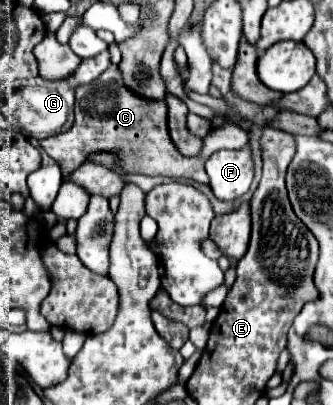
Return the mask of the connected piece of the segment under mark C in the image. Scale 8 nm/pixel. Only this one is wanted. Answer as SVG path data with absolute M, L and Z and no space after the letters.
M110 66L106 72L100 74L100 80L96 80L96 88L92 86L78 86L76 88L76 120L74 126L66 132L66 134L58 134L58 146L46 146L48 152L52 154L52 158L60 164L62 174L70 174L74 172L92 152L120 152L120 156L124 156L124 164L120 164L120 174L122 178L128 178L128 174L144 174L144 176L166 176L166 178L188 178L194 182L202 182L208 184L208 176L204 172L204 162L208 160L208 156L220 148L242 148L248 142L246 132L236 124L236 122L224 122L222 126L210 130L210 134L204 138L204 146L200 150L198 156L182 156L176 146L172 144L170 136L168 136L168 108L164 100L140 100L140 96L132 96L132 92L128 92L128 88L124 88L122 82L122 72L118 70L118 66Z

